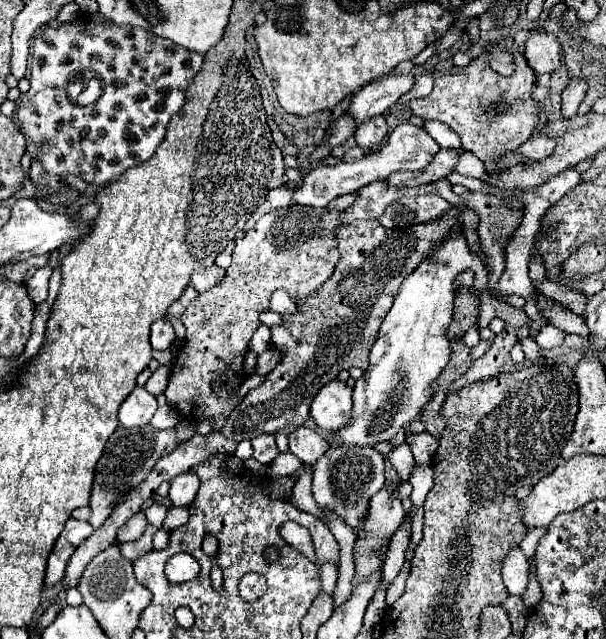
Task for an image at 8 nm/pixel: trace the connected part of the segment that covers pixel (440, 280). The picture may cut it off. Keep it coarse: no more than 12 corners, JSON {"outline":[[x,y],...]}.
{"outline":[[463,234],[401,284],[353,388],[357,436],[391,440],[449,362],[453,280],[488,271]]}

